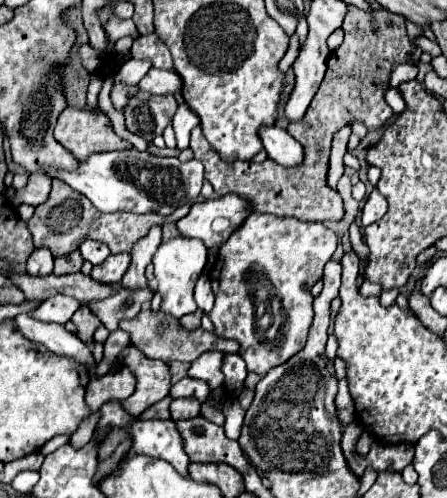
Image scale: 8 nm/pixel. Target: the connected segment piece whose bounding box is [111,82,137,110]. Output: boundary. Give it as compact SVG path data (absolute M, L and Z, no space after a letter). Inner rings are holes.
M117 82L117 84L113 86L113 90L111 90L111 102L113 102L113 106L115 106L117 110L123 110L127 98L129 98L135 90L137 90L135 86L127 86L127 84L123 84L123 82Z

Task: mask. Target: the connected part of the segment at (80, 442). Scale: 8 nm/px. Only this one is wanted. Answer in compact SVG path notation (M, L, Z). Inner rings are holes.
M99 412L87 416L87 418L79 424L79 428L71 434L69 444L71 444L73 448L83 448L83 446L93 438L93 432L95 432L95 428L97 428L97 422L99 422Z

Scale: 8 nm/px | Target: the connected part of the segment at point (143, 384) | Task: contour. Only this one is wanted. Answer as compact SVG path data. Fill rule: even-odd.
M129 346L123 352L123 364L127 364L137 374L137 388L133 396L129 396L123 406L131 416L143 414L149 406L163 400L167 390L171 388L171 374L169 366L161 360L149 360L139 350Z

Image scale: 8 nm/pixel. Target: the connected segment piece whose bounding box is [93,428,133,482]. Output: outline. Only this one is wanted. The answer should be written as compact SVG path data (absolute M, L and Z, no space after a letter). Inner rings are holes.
M113 428L107 434L107 438L103 440L103 444L99 446L99 452L97 452L99 462L97 462L97 472L93 476L93 482L99 482L101 478L109 476L117 468L119 460L123 458L123 454L127 454L127 450L131 446L133 446L131 438L121 428L117 428L117 430Z

